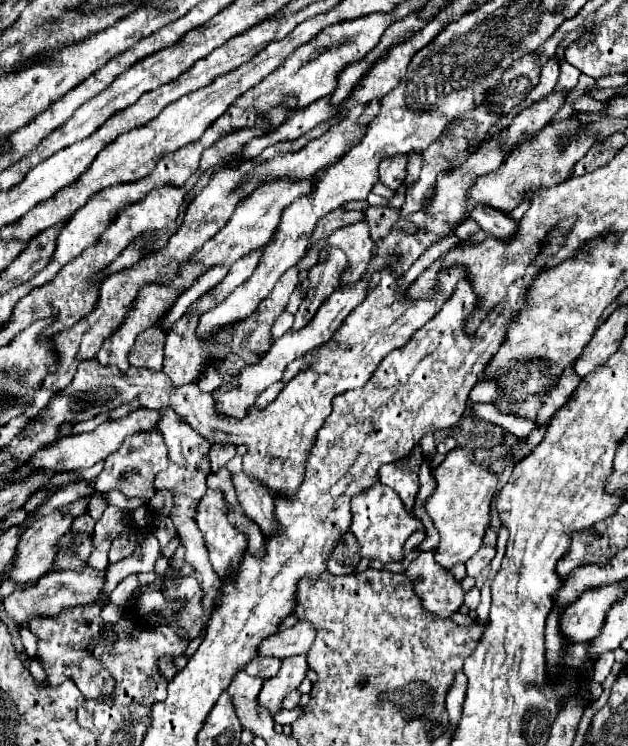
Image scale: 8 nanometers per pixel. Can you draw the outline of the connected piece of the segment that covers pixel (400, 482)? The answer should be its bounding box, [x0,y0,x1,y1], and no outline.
[379,449,423,511]

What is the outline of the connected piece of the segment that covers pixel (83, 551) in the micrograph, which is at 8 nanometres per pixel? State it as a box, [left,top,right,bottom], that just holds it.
[51,531,93,573]

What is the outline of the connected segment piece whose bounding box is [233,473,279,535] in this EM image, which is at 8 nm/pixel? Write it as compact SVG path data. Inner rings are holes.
M245 473L233 475L233 485L245 513L255 519L265 535L277 535L279 523L275 521L275 499L271 491L263 483L257 483L257 479L249 479Z

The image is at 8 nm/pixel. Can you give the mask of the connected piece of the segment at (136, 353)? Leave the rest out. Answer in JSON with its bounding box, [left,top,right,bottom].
[131,327,165,371]

